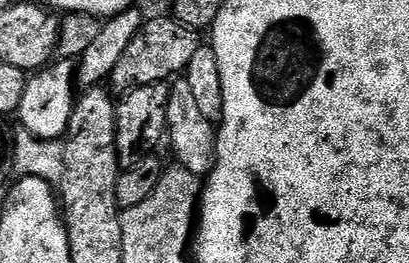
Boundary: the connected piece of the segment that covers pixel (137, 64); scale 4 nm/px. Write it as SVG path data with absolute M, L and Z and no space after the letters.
M167 16L156 17L153 21L152 18L145 20L140 33L134 35L130 47L126 47L110 78L111 88L117 94L123 95L138 87L150 87L150 83L171 82L187 70L190 59L201 47L201 34L197 30L188 29L175 16Z

